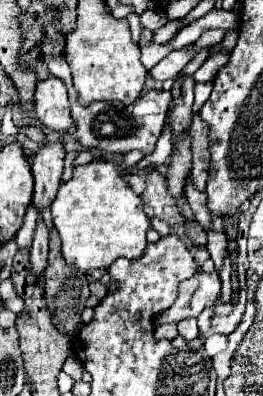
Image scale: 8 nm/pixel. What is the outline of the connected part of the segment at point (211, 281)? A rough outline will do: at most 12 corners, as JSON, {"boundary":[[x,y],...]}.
{"boundary":[[196,272],[178,286],[160,324],[198,318],[220,298],[216,272]]}

